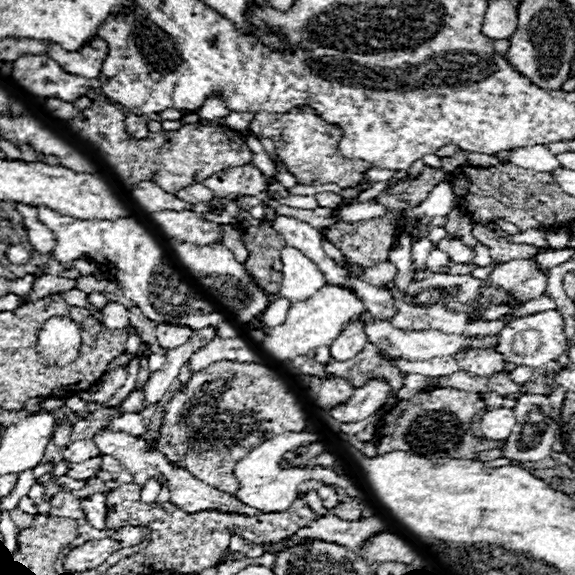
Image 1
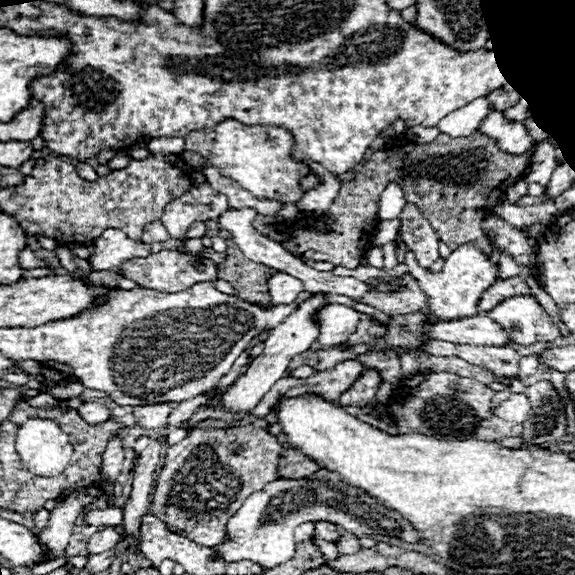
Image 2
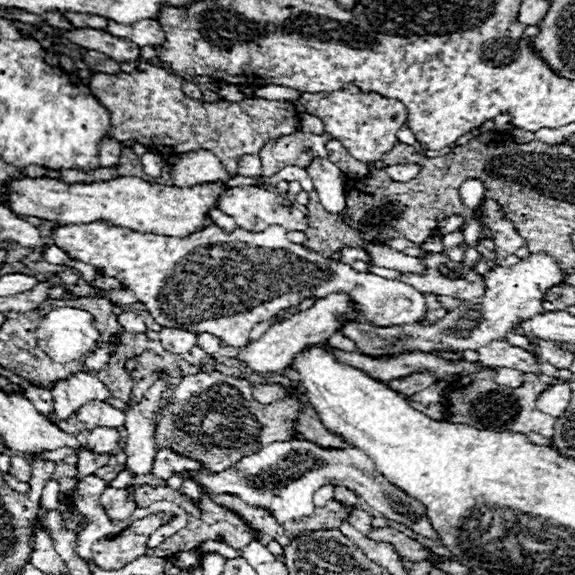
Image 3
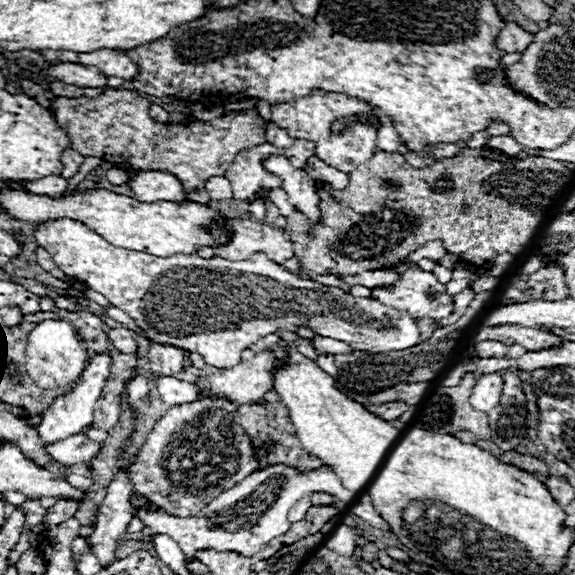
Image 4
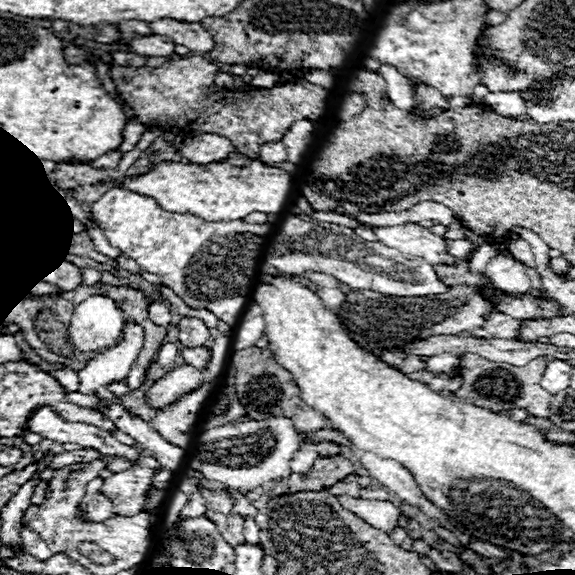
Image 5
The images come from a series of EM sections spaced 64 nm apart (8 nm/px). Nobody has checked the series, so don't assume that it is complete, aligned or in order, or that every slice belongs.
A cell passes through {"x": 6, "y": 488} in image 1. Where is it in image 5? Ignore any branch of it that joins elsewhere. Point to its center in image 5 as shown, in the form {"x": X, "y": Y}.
{"x": 11, "y": 457}

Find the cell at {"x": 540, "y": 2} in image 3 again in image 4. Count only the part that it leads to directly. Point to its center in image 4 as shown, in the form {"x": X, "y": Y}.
{"x": 515, "y": 39}

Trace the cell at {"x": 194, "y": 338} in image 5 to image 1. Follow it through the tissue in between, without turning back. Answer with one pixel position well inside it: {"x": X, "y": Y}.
{"x": 167, "y": 338}

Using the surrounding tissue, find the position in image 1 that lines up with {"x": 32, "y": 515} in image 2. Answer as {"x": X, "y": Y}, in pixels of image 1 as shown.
{"x": 18, "y": 407}

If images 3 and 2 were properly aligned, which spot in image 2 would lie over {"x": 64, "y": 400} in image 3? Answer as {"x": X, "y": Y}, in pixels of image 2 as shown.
{"x": 62, "y": 515}

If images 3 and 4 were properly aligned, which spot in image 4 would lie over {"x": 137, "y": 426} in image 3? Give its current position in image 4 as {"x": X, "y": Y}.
{"x": 121, "y": 465}

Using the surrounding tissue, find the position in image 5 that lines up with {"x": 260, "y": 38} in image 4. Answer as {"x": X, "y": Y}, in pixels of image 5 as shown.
{"x": 324, "y": 19}

